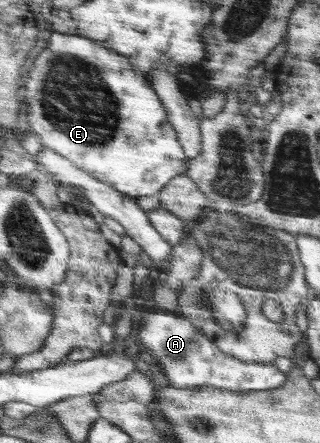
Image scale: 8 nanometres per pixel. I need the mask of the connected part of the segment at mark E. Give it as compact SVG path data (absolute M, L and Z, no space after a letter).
M58 32L49 36L52 38L48 46L38 54L26 82L26 118L30 130L41 138L41 144L132 199L154 196L175 176L186 172L189 159L178 142L177 132L167 122L166 109L152 88L151 81L146 82L142 72L136 72L122 54L84 36L68 36Z

